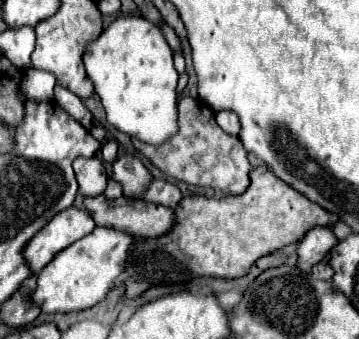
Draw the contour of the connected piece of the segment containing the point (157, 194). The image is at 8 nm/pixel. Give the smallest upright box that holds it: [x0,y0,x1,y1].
[146,178,182,208]

